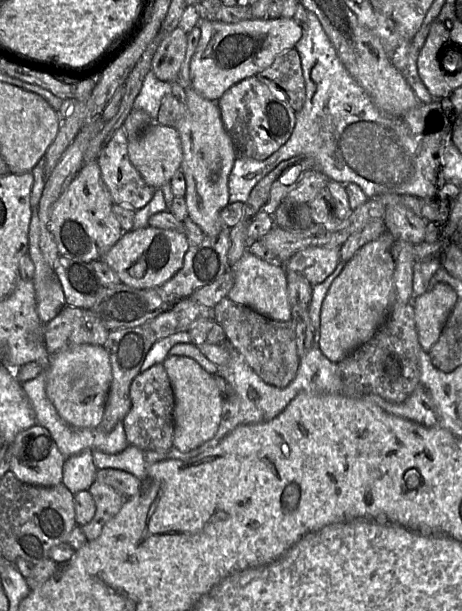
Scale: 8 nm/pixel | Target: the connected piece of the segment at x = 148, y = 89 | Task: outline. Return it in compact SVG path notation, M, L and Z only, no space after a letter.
M150 70L136 96L133 108L143 110L156 121L163 97L171 90L171 83L159 80Z

